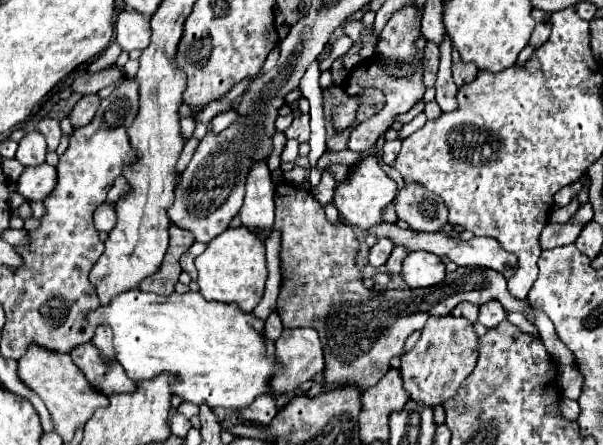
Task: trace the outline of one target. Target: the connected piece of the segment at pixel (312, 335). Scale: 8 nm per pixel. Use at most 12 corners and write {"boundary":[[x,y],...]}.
{"boundary":[[314,328],[284,330],[274,342],[280,370],[274,396],[294,392],[324,372]]}

